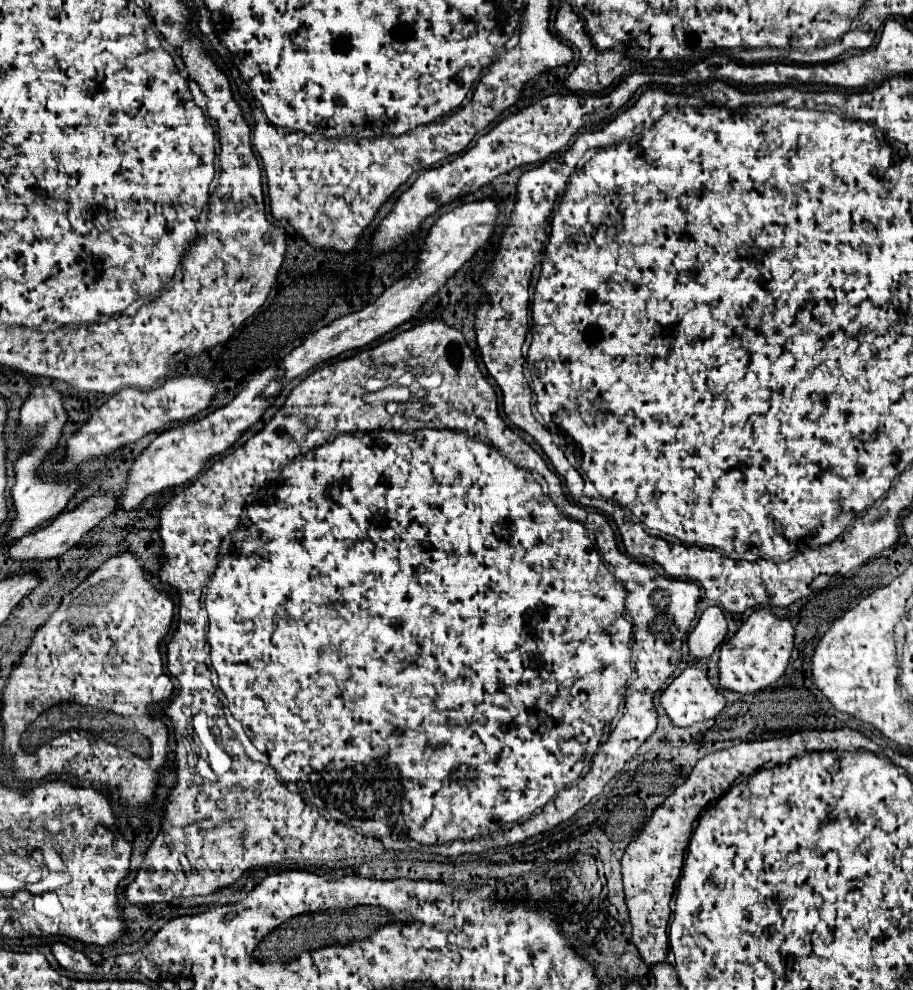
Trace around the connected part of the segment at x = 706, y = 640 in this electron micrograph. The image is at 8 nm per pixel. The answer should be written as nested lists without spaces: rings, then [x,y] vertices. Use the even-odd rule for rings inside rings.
[[[711,606],[707,608],[697,626],[691,630],[689,634],[689,650],[693,656],[697,658],[705,658],[705,656],[711,656],[713,650],[725,640],[727,636],[727,620],[725,616],[721,616],[723,608],[719,606]]]

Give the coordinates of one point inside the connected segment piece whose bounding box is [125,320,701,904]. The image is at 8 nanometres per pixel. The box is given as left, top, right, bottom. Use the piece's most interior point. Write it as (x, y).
(382, 657)

